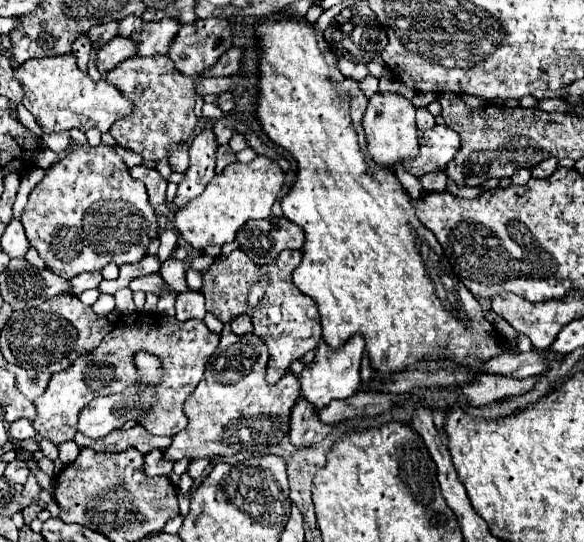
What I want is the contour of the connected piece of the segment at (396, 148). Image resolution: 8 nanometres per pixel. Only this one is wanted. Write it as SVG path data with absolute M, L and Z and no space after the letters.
M381 93L371 95L369 105L363 115L363 127L369 143L369 157L373 157L379 165L393 167L395 161L411 159L417 155L417 129L415 129L415 105L399 93Z

